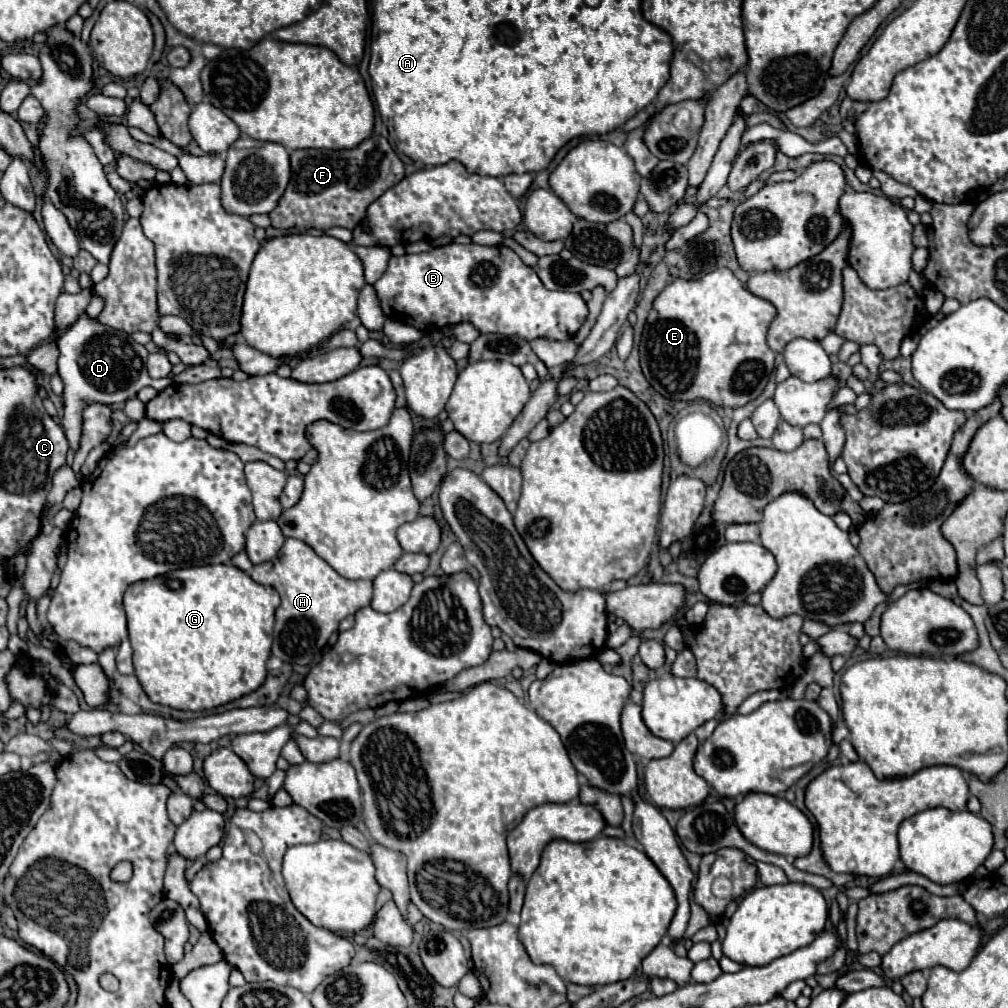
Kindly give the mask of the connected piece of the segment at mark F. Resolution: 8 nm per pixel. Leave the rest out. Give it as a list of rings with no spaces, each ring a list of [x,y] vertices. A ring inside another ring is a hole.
[[[370,136],[350,150],[294,150],[290,154],[292,176],[278,206],[268,214],[274,228],[328,230],[342,226],[352,230],[370,202],[404,178],[404,164],[384,136]]]

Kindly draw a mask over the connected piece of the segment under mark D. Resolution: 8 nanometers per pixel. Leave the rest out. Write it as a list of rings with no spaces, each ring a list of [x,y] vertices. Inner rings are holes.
[[[82,312],[78,320],[58,336],[58,348],[60,348],[58,374],[64,382],[62,426],[68,444],[74,452],[78,452],[78,442],[82,440],[82,410],[86,410],[90,402],[118,404],[126,402],[128,398],[134,398],[136,392],[144,386],[164,390],[166,386],[172,384],[172,380],[168,378],[154,380],[148,376],[146,372],[148,350],[142,344],[134,342],[132,336],[126,332],[100,324],[86,312]]]

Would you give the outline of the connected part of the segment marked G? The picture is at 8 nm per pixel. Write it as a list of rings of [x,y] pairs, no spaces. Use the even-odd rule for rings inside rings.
[[[232,564],[180,568],[164,576],[130,584],[124,592],[124,610],[134,650],[136,678],[146,690],[146,696],[156,704],[176,710],[202,712],[258,690],[268,674],[266,662],[270,658],[274,614],[278,606],[280,596],[274,588],[254,582]]]

